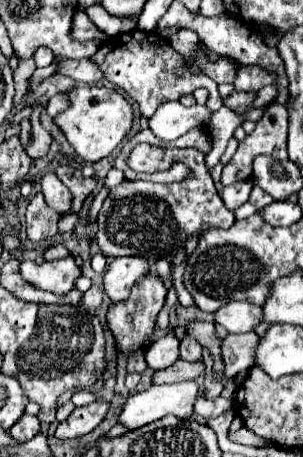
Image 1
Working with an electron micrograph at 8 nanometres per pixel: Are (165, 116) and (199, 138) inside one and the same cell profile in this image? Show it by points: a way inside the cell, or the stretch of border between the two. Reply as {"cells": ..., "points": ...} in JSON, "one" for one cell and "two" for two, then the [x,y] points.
{"cells":"two","points":[[168,141],[177,140],[177,138],[184,136],[191,130],[200,127],[207,128]]}

